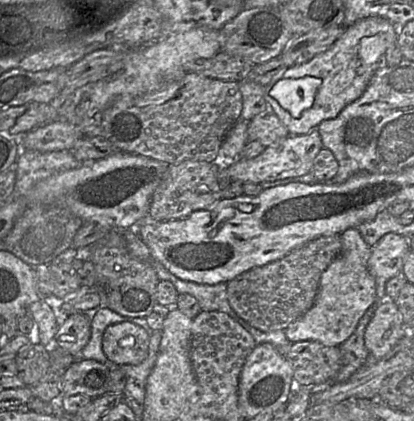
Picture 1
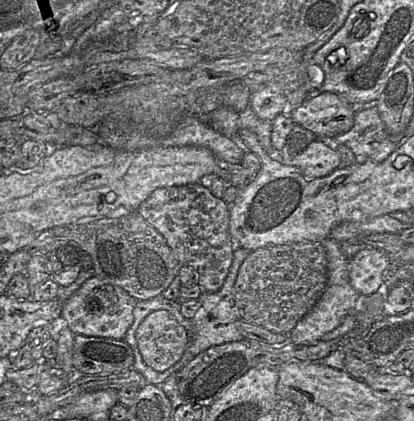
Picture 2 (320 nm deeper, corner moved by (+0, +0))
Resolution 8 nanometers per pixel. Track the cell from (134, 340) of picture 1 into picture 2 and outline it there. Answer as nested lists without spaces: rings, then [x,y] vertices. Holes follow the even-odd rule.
[[[155,310],[138,326],[136,339],[145,364],[163,372],[181,359],[190,339],[190,331],[168,311]]]

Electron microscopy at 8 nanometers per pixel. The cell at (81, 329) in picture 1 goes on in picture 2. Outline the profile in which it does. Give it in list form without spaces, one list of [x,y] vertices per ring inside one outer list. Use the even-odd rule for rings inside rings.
[[[94,275],[66,299],[62,306],[61,316],[66,320],[67,327],[74,335],[124,340],[133,323],[133,310],[137,302],[121,287],[107,283]]]

